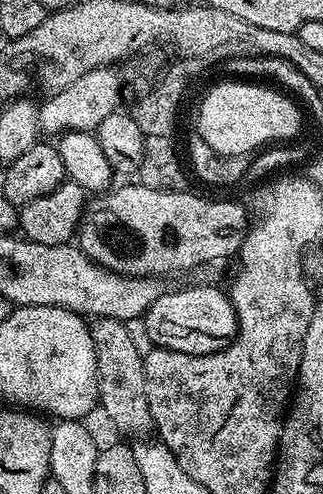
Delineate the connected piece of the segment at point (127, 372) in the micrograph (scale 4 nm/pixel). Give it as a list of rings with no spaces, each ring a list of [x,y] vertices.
[[[97,319],[89,328],[93,338],[93,348],[97,358],[97,397],[100,410],[105,410],[105,415],[125,435],[137,435],[133,437],[145,437],[148,431],[154,430],[151,409],[147,401],[147,381],[145,380],[145,361],[143,351],[133,344],[133,337],[128,327],[119,319]]]

